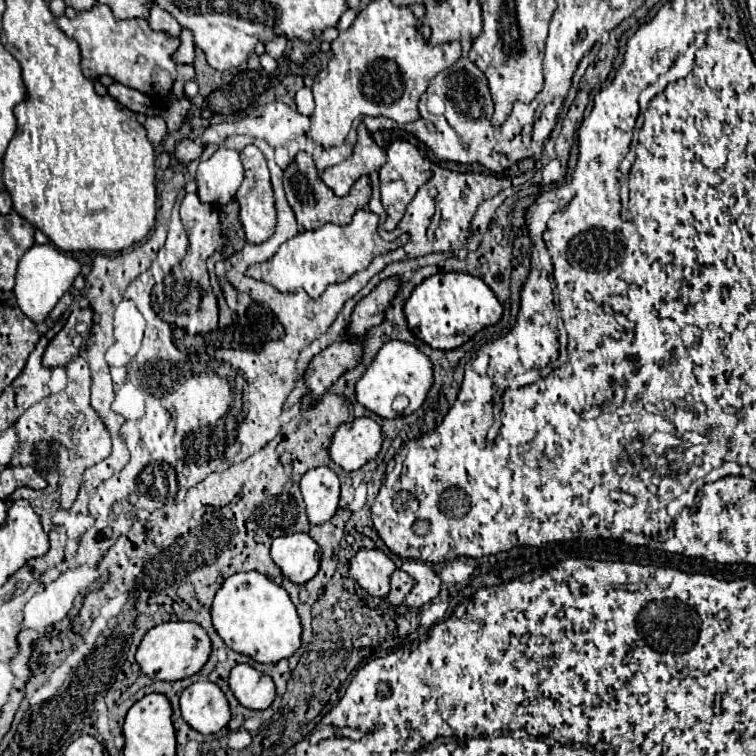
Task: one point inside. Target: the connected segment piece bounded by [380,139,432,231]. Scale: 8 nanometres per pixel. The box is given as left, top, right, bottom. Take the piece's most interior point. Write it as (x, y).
(404, 173)

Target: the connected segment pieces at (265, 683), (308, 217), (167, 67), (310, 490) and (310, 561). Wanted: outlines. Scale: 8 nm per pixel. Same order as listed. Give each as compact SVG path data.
M236 665L230 673L230 689L234 697L248 709L268 709L276 697L272 677L252 665Z
M300 151L294 161L286 167L284 171L284 191L286 191L286 197L288 197L288 203L298 219L298 223L306 229L306 231L314 231L314 229L320 229L322 225L326 223L336 223L336 225L346 225L352 221L356 209L362 209L368 205L370 201L370 179L364 175L360 177L350 193L346 197L338 197L334 195L326 185L324 181L320 179L318 171L316 171L316 165L312 161L312 157L304 151Z
M96 3L90 11L78 13L76 19L68 19L66 15L62 15L62 17L56 17L54 21L56 21L56 25L58 25L58 29L62 33L66 33L68 37L72 37L72 39L78 41L80 51L82 51L82 71L90 79L100 77L100 75L110 75L118 83L124 83L124 85L128 85L132 89L138 89L144 95L152 95L152 97L154 95L162 95L162 97L184 97L184 83L196 77L192 65L178 65L172 59L172 53L176 51L180 39L178 37L172 39L166 33L152 31L144 19L124 19L122 21L122 19L116 19L112 15L112 11L110 11L108 5Z
M316 467L300 481L310 523L326 523L334 517L340 501L340 481L330 467Z
M304 533L274 539L270 555L292 583L302 585L320 569L320 545Z

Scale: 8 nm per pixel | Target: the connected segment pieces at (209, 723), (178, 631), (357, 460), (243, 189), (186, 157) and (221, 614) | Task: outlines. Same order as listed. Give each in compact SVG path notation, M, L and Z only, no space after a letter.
M196 681L180 697L184 721L202 735L218 733L230 721L230 705L222 689L212 681Z
M168 621L168 623L152 627L146 633L146 637L142 639L142 643L138 647L136 661L142 669L142 673L146 673L148 677L154 677L160 681L180 681L184 677L198 673L206 665L210 651L212 651L210 637L198 623Z
M360 417L338 427L332 437L330 457L346 471L358 471L374 459L384 443L380 425L370 417Z
M248 145L246 149L242 149L240 159L242 159L242 165L244 165L244 171L246 171L244 181L242 181L242 185L236 193L236 201L240 203L240 221L242 221L246 239L250 243L264 243L276 231L276 209L274 209L270 173L268 173L268 167L266 167L266 159L256 145Z
M184 139L184 141L180 141L180 143L176 145L176 151L174 151L174 155L176 155L180 161L188 163L188 161L194 161L194 159L198 159L198 157L202 155L202 151L204 151L204 145L202 145L200 141Z
M260 571L236 573L218 589L212 603L212 623L224 643L258 663L278 663L292 657L302 645L302 623L296 605L284 587Z

